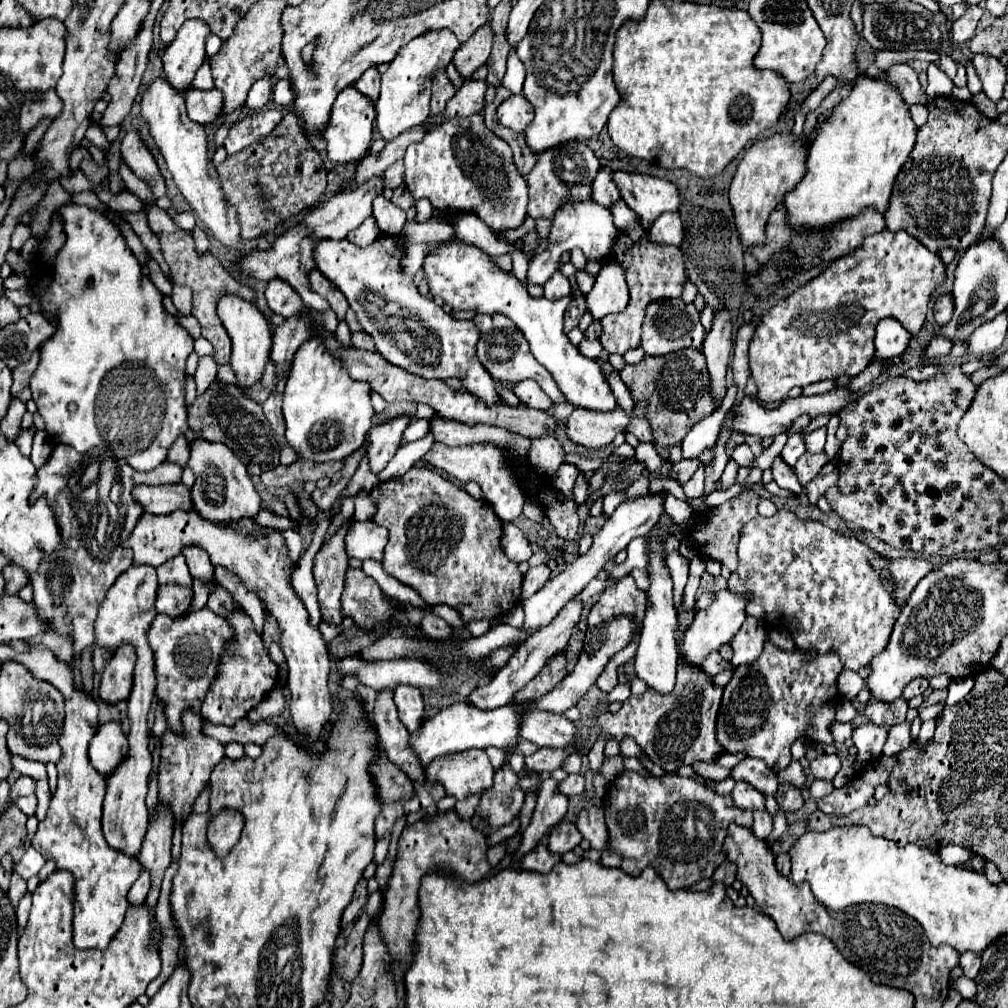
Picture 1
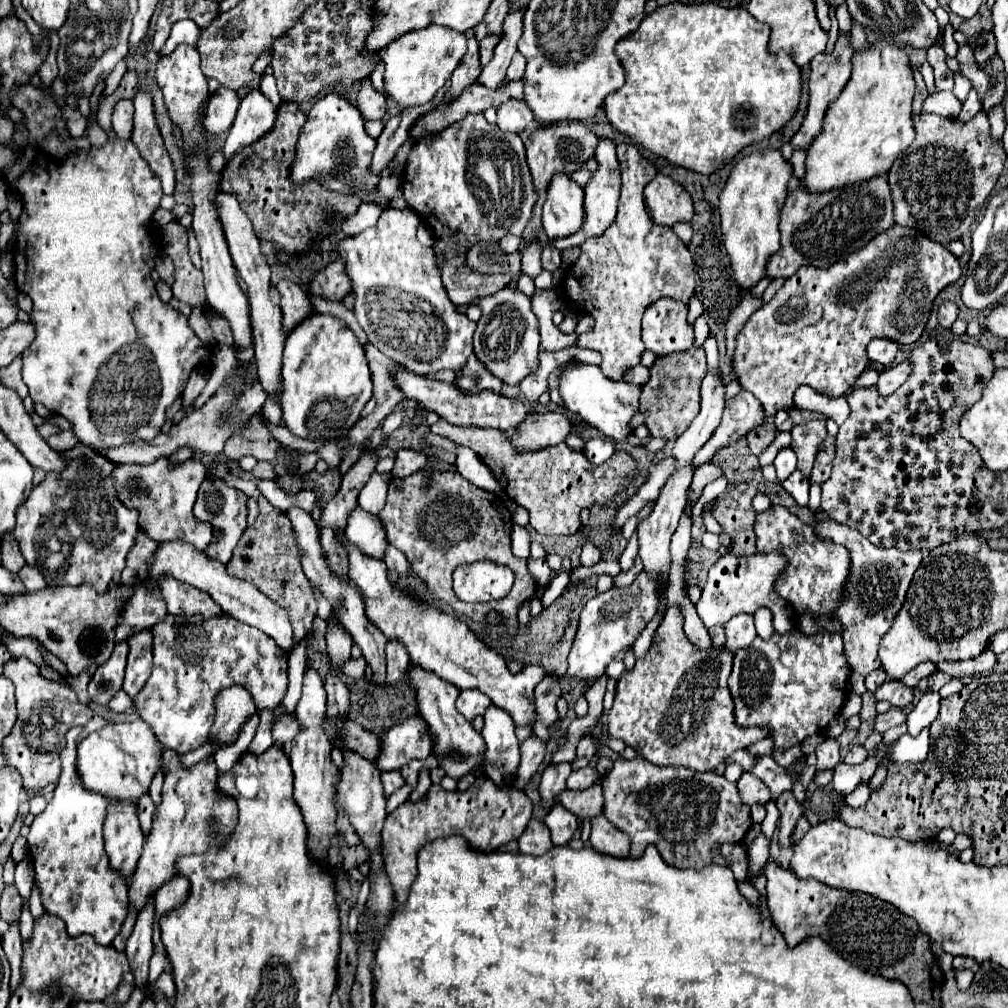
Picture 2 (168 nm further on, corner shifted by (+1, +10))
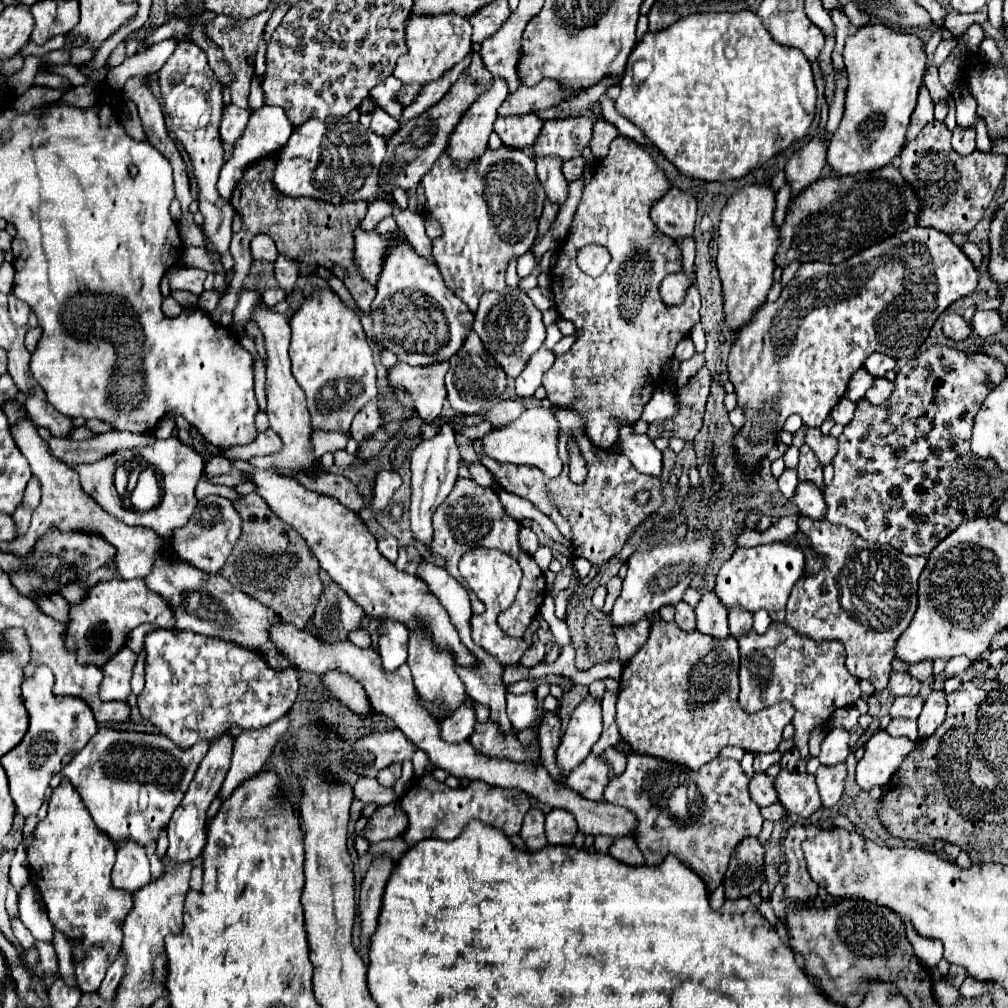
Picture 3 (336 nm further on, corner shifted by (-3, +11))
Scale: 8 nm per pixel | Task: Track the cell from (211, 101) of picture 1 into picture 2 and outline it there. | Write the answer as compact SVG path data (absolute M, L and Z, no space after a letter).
M220 86L216 94L210 94L206 102L206 116L204 116L204 128L210 134L222 134L232 128L232 122L236 118L240 98L234 90Z

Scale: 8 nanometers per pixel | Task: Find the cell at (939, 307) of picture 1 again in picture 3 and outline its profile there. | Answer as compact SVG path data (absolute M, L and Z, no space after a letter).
M948 313L944 317L944 335L948 339L954 339L954 341L964 341L966 337L970 337L972 329L970 325L964 321L962 315L958 313Z

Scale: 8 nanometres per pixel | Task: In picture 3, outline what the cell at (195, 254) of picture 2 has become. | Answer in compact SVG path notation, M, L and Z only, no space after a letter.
M172 267L166 273L168 281L170 281L170 289L188 289L196 295L200 295L204 291L204 279L208 277L208 273L204 269L192 269L192 267Z

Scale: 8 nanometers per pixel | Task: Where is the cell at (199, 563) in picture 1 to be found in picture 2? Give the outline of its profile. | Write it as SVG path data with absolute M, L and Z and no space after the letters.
M160 458L148 466L118 464L112 478L116 482L120 502L140 512L140 530L144 530L152 540L186 540L198 550L204 550L210 544L212 526L198 522L192 514L198 488L206 478L206 466L200 460L190 458L182 464L172 464L170 458Z

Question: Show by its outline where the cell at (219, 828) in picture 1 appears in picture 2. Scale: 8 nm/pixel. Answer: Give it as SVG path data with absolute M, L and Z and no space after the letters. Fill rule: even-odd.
M164 750L164 766L166 766L166 776L164 776L164 788L162 788L162 804L158 808L158 814L154 818L154 826L150 836L144 842L144 850L138 862L138 868L134 872L134 880L128 886L130 900L128 904L140 912L146 904L148 898L168 880L176 876L176 862L180 856L188 854L202 854L210 846L222 846L234 826L236 826L236 802L234 798L226 794L216 792L216 764L214 758L208 756L194 764L192 768L182 768L178 754L172 750ZM210 820L216 820L216 832L210 832Z

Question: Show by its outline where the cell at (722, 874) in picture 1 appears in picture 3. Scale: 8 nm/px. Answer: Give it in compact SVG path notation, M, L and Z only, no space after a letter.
M748 837L736 847L736 851L732 853L726 877L724 877L728 899L748 897L750 893L760 889L762 859L764 859L764 847L758 843L756 837Z

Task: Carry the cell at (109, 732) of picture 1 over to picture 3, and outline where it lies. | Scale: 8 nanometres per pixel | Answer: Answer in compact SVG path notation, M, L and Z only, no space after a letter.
M100 729L88 745L76 753L76 757L58 773L52 777L50 788L55 789L62 780L68 777L76 791L80 793L84 805L88 807L92 819L96 825L112 837L114 843L122 839L134 839L140 845L146 845L148 841L156 841L158 831L162 825L166 825L174 813L174 809L180 805L184 793L188 791L188 785L196 773L196 767L200 765L202 757L208 751L210 741L200 741L200 745L194 745L192 749L184 751L168 737L154 735L154 733L134 733L134 731L112 731L112 729Z

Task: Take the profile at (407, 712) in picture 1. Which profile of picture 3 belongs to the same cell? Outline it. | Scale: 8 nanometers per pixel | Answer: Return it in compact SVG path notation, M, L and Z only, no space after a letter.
M382 621L378 627L380 633L380 657L386 671L396 671L406 663L408 657L408 629L400 621Z

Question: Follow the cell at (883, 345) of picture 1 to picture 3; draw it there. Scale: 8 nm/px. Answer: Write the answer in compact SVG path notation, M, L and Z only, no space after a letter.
M872 353L868 357L868 361L864 363L864 369L870 371L874 377L882 377L886 371L894 369L894 365L896 365L896 359L894 357L886 357L882 353Z

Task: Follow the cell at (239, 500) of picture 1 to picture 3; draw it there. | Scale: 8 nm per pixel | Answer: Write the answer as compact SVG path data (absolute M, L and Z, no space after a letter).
M208 495L202 501L198 501L192 521L188 521L186 527L176 529L172 537L172 545L176 545L176 549L180 549L180 557L192 561L194 567L206 573L218 573L226 563L226 559L230 557L240 533L242 533L242 519L234 503L220 495Z

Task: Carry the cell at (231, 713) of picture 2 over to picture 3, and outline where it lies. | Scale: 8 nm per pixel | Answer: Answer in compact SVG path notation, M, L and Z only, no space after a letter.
M224 733L220 737L216 737L210 743L210 749L206 753L206 757L202 759L202 763L198 765L198 771L190 783L188 793L184 795L184 801L180 803L180 807L174 811L170 823L168 823L168 839L170 839L170 847L166 851L166 855L180 863L180 861L194 861L196 857L200 857L200 849L204 847L204 829L206 829L206 811L212 803L212 799L218 795L222 781L228 773L230 767L230 759L232 759L232 749L234 749L234 737L230 733Z

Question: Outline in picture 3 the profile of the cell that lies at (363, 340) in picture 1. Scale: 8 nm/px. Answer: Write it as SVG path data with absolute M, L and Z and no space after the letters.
M444 361L444 365L428 365L428 367L412 367L408 363L396 363L394 367L388 369L388 387L390 389L404 389L410 399L414 401L414 407L418 411L418 415L430 423L438 417L440 409L442 409L442 403L446 399L446 385L444 385L444 375L448 371L448 363Z

